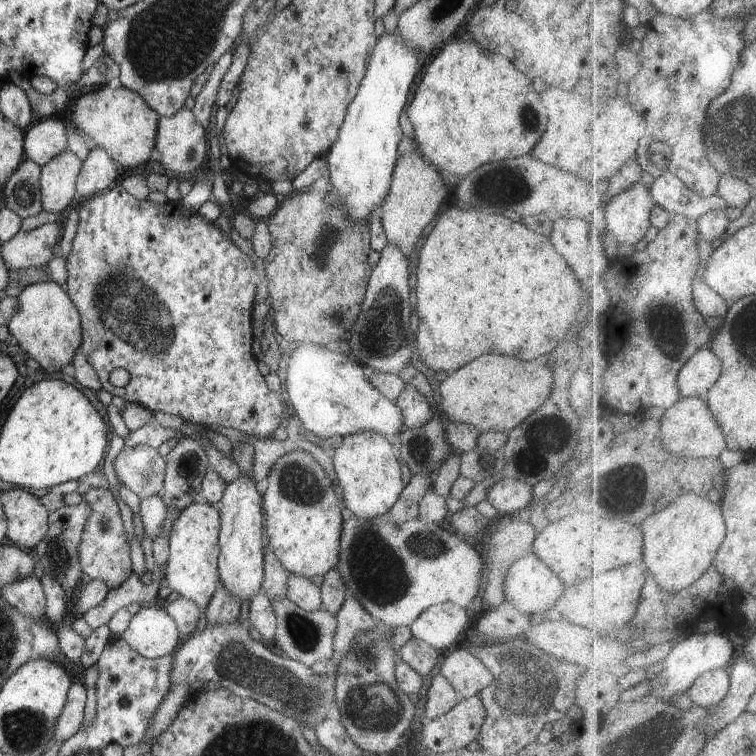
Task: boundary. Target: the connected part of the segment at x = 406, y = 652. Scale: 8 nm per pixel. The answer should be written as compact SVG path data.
M410 638L397 653L398 659L406 662L421 676L434 674L444 655L418 638Z

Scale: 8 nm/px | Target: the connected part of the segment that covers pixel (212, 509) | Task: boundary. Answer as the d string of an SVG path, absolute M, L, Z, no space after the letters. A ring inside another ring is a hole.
M209 470L201 483L200 493L206 498L206 504L190 504L183 512L180 512L174 521L174 526L170 530L169 541L169 560L163 568L163 583L172 589L172 592L177 592L182 598L186 598L198 604L202 616L196 627L194 634L201 633L208 625L206 618L206 606L210 604L210 598L213 598L216 590L221 588L220 574L218 573L218 560L220 556L220 514L219 503L221 502L224 490L226 490L227 483L214 470Z

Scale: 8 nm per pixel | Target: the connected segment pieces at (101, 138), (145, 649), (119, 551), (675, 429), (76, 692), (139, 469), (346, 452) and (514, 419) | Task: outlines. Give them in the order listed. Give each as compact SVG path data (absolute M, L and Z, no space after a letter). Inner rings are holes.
M102 86L84 91L78 98L70 102L70 121L75 130L86 134L96 142L115 164L125 170L136 168L155 157L156 134L158 134L159 115L144 102L144 98L128 88L110 88Z
M164 605L151 606L141 608L138 614L132 616L130 626L120 638L134 652L146 659L156 659L173 654L180 642L180 632Z
M109 489L88 490L83 495L83 501L90 504L91 514L88 516L81 542L78 546L78 564L84 574L92 580L102 580L110 590L124 584L124 580L133 572L130 545L121 518L120 508L116 498Z
M683 397L677 405L668 409L661 420L663 426L663 440L666 449L681 458L720 458L729 443L714 412L710 409L709 402L702 397Z
M80 682L70 686L62 714L56 718L52 742L64 742L83 730L87 690Z
M150 446L124 447L114 460L114 470L122 486L142 501L161 494L165 480L165 458Z
M358 432L343 437L342 446L332 454L332 462L342 488L344 506L357 518L377 518L387 515L398 501L404 482L395 441L387 440L376 432Z
M486 354L468 362L441 382L438 386L438 392L442 397L439 405L445 421L474 426L480 433L489 431L509 433L546 402L548 396L550 396L550 390L556 384L557 375L552 374L550 368L540 364L540 362L522 361L504 355Z

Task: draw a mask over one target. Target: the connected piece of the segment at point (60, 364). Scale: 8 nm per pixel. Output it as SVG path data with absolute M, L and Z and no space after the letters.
M47 279L46 282L26 286L17 300L16 311L7 327L22 351L28 358L36 360L48 374L72 365L74 356L82 345L81 319L65 288L54 280Z

